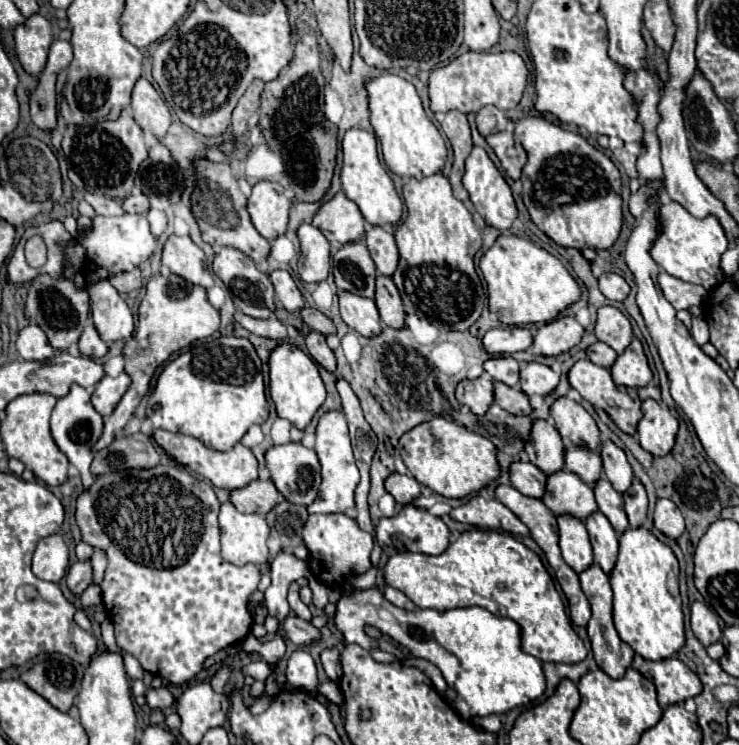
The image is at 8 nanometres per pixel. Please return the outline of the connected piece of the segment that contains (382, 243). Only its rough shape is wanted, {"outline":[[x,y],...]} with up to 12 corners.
{"outline":[[368,227],[364,241],[376,269],[390,277],[400,259],[394,235]]}

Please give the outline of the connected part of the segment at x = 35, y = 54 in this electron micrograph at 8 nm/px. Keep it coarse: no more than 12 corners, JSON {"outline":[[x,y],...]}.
{"outline":[[32,15],[14,29],[26,73],[40,75],[52,43],[50,21]]}

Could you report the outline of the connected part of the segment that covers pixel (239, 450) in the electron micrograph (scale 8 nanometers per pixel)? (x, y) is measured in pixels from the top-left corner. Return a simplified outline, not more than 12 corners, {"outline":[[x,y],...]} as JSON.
{"outline":[[158,429],[156,443],[214,487],[258,479],[254,453],[236,443],[214,451],[198,439]]}

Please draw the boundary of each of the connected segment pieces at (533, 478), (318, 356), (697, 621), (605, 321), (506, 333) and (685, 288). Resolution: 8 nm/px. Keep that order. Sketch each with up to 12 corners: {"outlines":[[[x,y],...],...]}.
{"outlines":[[[512,463],[510,481],[522,495],[540,499],[544,475],[536,465]],[[320,333],[306,337],[308,355],[328,373],[336,371],[336,357]],[[692,603],[690,625],[702,645],[720,641],[718,615]],[[600,307],[594,333],[622,353],[634,339],[628,317]],[[498,327],[482,345],[494,357],[526,351],[532,333],[526,327]],[[660,271],[664,297],[676,309],[700,305],[706,297],[704,287]]]}

